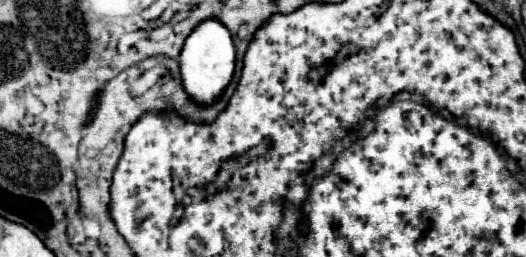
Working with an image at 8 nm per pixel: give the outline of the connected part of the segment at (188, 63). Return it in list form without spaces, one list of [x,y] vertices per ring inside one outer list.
[[[208,19],[202,21],[186,39],[182,53],[178,57],[180,63],[180,73],[182,73],[182,87],[186,89],[186,93],[190,93],[190,99],[198,105],[214,105],[226,85],[230,83],[232,75],[234,75],[234,41],[230,31],[216,19]]]

